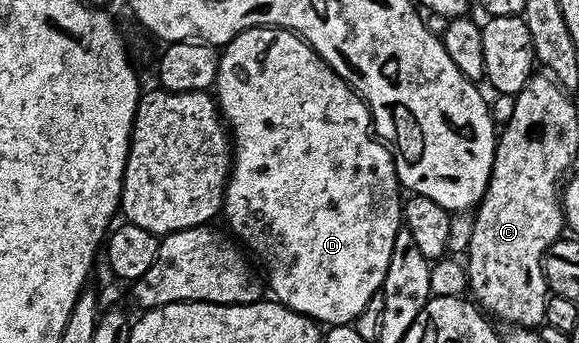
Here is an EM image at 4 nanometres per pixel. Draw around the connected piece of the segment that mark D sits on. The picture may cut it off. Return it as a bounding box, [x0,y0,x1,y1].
[215,26,403,326]

